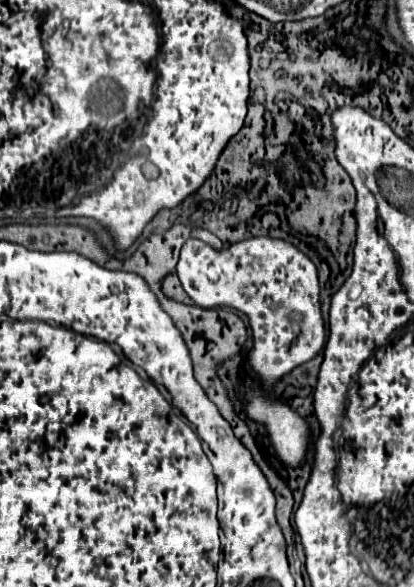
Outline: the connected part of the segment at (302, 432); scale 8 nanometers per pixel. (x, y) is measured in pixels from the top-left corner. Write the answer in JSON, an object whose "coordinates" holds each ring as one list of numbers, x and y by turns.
{"coordinates":[[269,236,249,238,225,250,215,250,201,240,187,240,181,248,177,276,183,284,183,290,187,292,187,296,193,300,195,305,203,308,229,307,251,316,253,350,248,353,245,363,249,365,249,370,253,372,253,375,239,371,236,379,241,388,239,398,243,403,243,412,249,420,263,424,269,436,269,442,275,448,277,458,287,468,301,468,305,464,307,450,311,444,311,426,289,404,275,402,271,398,271,390,279,382,279,378,283,378,283,374,315,358,317,352,325,344,325,326,323,326,321,304,319,304,319,280,317,280,315,264,303,252,299,252,293,244,279,240,279,238,269,238]]}

